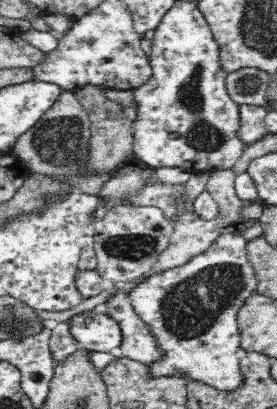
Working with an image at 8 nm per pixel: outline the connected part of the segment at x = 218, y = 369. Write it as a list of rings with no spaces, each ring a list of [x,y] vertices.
[[[225,234],[189,263],[154,275],[148,282],[136,287],[136,291],[132,291],[130,302],[133,308],[147,323],[157,341],[160,341],[163,350],[166,350],[166,359],[158,365],[152,365],[154,374],[169,377],[176,370],[188,370],[194,378],[224,393],[236,393],[246,385],[246,378],[239,364],[241,352],[238,313],[246,300],[258,292],[261,282],[259,273],[252,266],[251,257],[248,256],[250,243],[251,241],[244,236]]]

